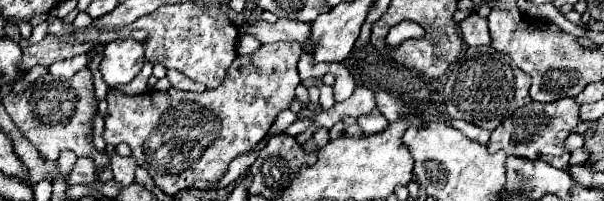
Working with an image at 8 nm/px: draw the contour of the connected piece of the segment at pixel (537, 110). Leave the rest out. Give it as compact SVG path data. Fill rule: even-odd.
M558 99L554 103L528 103L524 109L518 109L510 119L506 119L498 129L492 131L488 141L488 153L498 153L500 149L508 157L524 157L524 159L542 159L558 169L568 167L570 155L564 149L564 139L570 131L582 123L578 117L580 105L574 99Z

